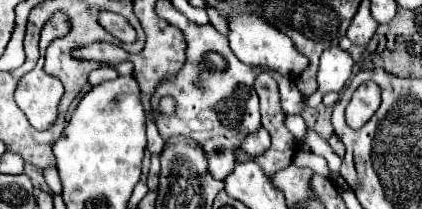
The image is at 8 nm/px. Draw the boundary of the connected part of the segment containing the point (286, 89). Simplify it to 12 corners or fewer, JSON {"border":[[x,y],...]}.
{"border":[[272,70],[278,82],[282,110],[298,114],[304,110],[304,96],[294,80]]}

